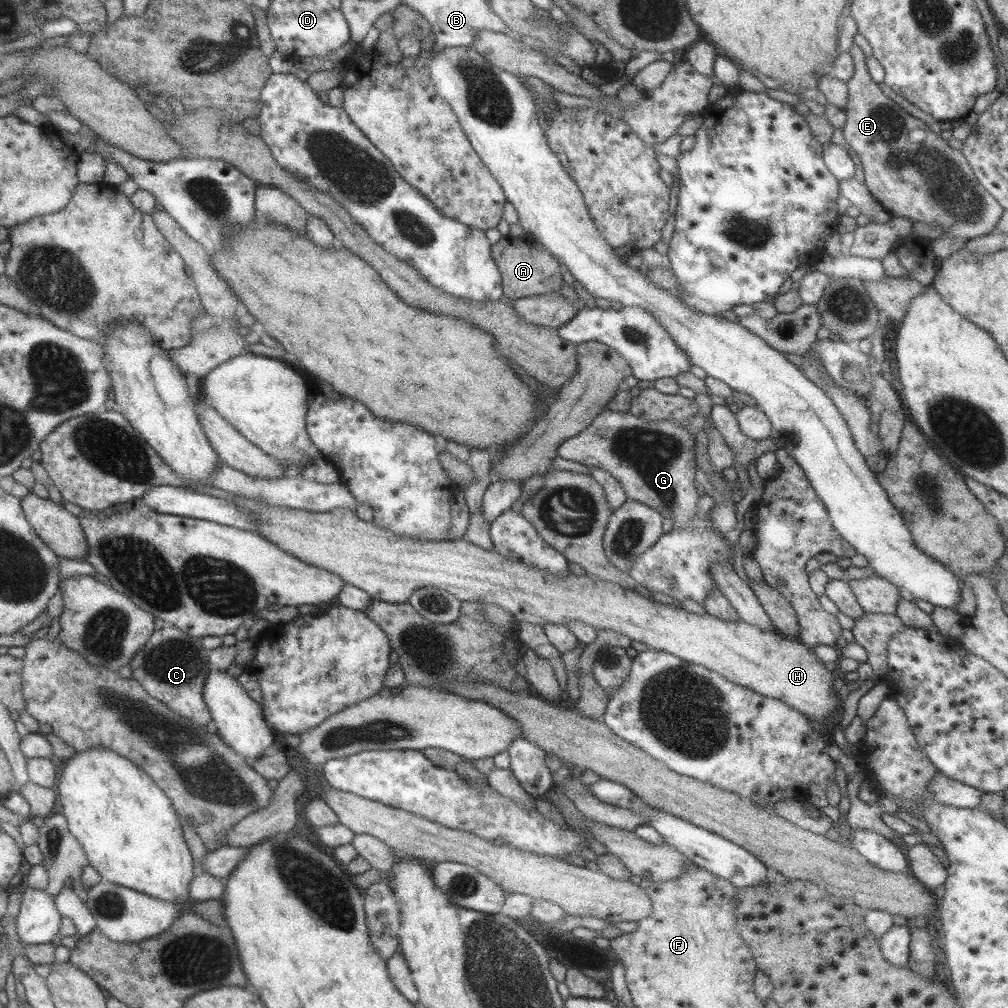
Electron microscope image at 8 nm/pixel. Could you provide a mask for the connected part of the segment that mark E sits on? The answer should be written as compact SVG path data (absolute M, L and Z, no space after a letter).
M851 43L848 52L853 58L854 73L846 80L847 106L843 109L845 122L841 132L845 142L849 144L849 150L859 157L864 184L870 196L873 196L892 217L902 217L912 223L938 224L939 228L947 233L945 237L955 241L961 238L969 241L994 232L1003 208L977 182L961 151L949 147L947 141L933 133L923 121L911 116L883 95L877 83L869 77L865 55L855 43Z

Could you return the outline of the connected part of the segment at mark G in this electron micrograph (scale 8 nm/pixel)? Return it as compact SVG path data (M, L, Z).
M605 408L579 434L563 440L557 455L609 472L628 499L654 508L663 518L670 518L673 527L683 528L697 517L699 496L693 487L695 443L693 433L673 421L649 422L633 416L629 410Z

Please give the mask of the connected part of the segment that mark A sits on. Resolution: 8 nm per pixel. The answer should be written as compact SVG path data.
M509 235L507 237L501 237L496 244L490 246L490 255L502 279L502 296L510 299L518 299L545 293L560 293L563 280L555 257L552 257L551 253L545 250L541 244L538 244L529 235L523 238L514 238Z

